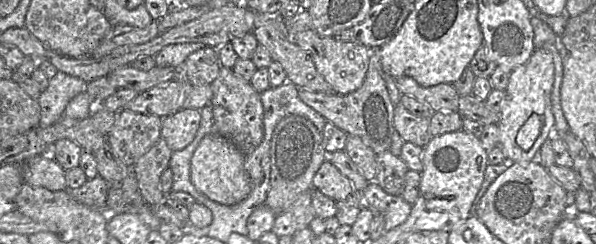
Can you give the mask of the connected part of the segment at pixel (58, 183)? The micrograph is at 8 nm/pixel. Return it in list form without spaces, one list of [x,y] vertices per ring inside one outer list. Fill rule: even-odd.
[[[46,152],[23,166],[23,179],[33,186],[51,191],[67,190],[66,170],[54,159],[53,152]]]

